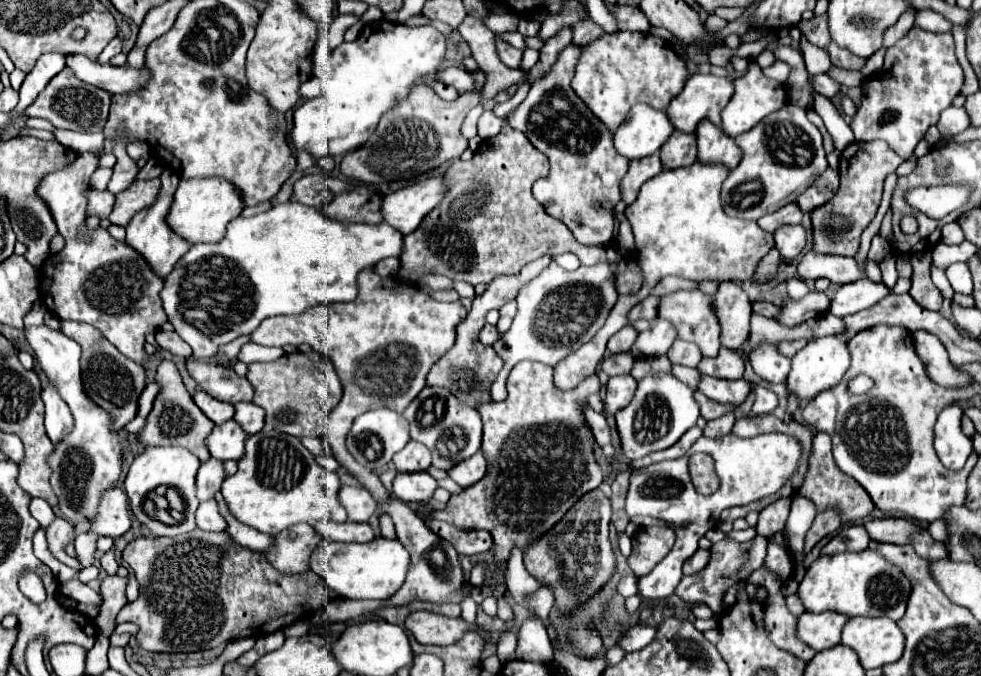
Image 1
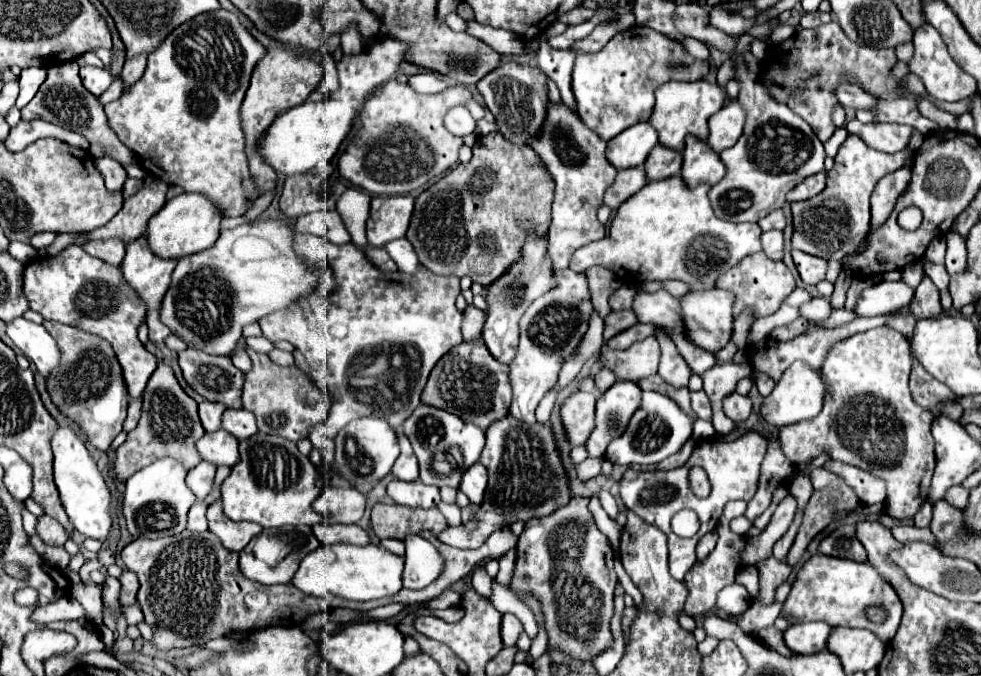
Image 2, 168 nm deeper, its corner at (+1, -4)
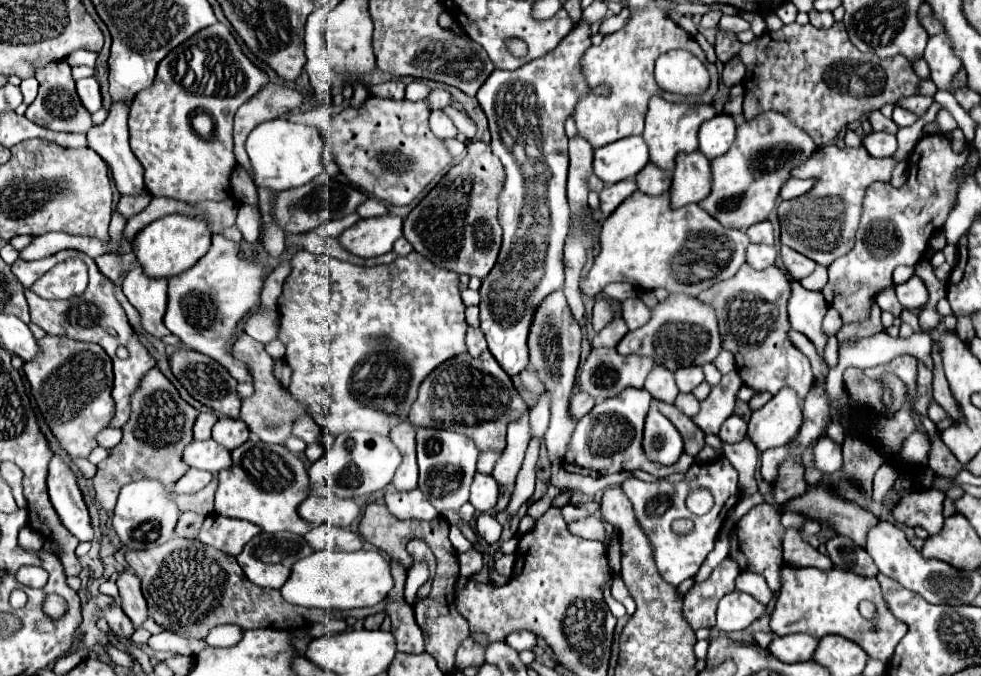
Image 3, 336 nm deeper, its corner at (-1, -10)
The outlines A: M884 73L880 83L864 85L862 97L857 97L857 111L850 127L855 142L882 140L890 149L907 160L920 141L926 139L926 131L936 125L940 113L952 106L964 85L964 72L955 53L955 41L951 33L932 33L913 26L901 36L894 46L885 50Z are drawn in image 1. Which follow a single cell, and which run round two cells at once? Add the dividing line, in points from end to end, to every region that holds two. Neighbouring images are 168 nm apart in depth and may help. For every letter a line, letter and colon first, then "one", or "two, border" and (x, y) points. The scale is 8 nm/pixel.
A: one

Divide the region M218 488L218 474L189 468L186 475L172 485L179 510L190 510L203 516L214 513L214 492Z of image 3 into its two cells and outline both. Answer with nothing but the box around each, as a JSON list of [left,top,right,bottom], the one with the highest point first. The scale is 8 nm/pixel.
[[172,468,214,496],[175,474,218,516]]

